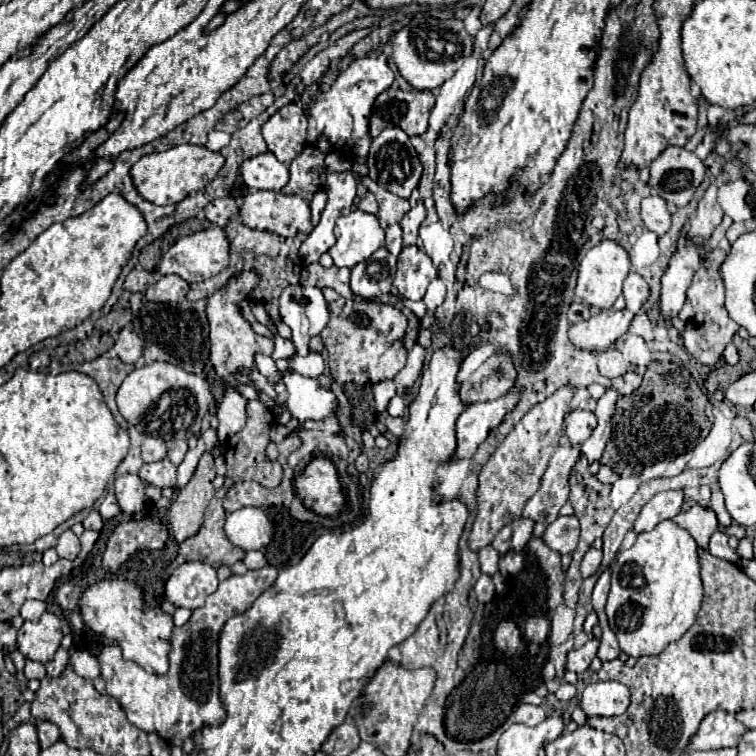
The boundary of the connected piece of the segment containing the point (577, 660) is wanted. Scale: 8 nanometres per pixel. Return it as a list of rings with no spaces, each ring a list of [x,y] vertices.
[[[596,638],[588,640],[582,648],[576,648],[576,650],[570,650],[568,652],[568,662],[566,662],[566,670],[570,672],[576,672],[576,674],[582,674],[584,670],[588,670],[592,658],[596,656],[598,652],[598,646],[600,642]]]

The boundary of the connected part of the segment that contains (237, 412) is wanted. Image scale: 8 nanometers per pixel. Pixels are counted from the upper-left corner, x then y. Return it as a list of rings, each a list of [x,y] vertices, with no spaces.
[[[234,384],[226,388],[226,394],[218,406],[218,436],[220,440],[228,440],[228,436],[236,434],[246,424],[246,400],[234,392]]]

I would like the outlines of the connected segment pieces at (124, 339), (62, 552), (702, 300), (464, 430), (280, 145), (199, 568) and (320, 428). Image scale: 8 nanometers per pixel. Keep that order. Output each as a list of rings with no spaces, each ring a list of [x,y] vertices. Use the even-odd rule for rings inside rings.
[[[122,328],[120,330],[120,336],[114,344],[114,352],[118,354],[118,358],[122,362],[128,362],[128,364],[136,364],[142,356],[142,340],[130,330],[130,328]]]
[[[66,530],[60,534],[58,538],[58,544],[56,544],[56,552],[60,558],[68,558],[68,560],[74,560],[80,552],[80,540],[78,536],[72,532],[72,530]]]
[[[716,250],[716,252],[710,252],[704,260],[702,260],[702,266],[700,270],[694,274],[692,278],[692,284],[688,288],[688,300],[692,302],[692,308],[694,308],[694,318],[686,324],[686,328],[680,332],[680,338],[684,342],[684,348],[690,356],[694,356],[700,364],[706,364],[710,368],[716,368],[724,356],[724,348],[732,342],[734,334],[738,332],[738,324],[728,316],[726,308],[724,308],[724,284],[718,276],[718,268],[720,264],[724,262],[726,254],[722,250]]]
[[[512,386],[504,396],[496,400],[468,406],[456,422],[458,448],[454,458],[456,460],[470,458],[476,452],[476,448],[488,438],[488,432],[500,426],[506,414],[510,414],[518,406],[518,402],[520,402],[520,388]]]
[[[298,104],[282,106],[268,122],[262,126],[262,136],[268,150],[282,162],[290,164],[306,146],[306,114]]]
[[[188,562],[176,568],[176,572],[168,578],[168,594],[164,588],[164,600],[196,610],[204,606],[206,596],[216,592],[218,578],[216,570],[204,562]]]
[[[330,412],[322,420],[304,420],[298,424],[298,428],[292,432],[292,436],[298,436],[302,440],[302,446],[294,450],[288,456],[288,466],[296,468],[298,462],[308,454],[326,454],[326,456],[338,456],[348,458],[348,448],[344,442],[344,428],[338,420],[338,412]]]

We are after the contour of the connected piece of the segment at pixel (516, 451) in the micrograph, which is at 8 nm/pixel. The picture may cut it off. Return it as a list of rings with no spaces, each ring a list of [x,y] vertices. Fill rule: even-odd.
[[[570,386],[556,390],[544,402],[536,404],[504,438],[498,450],[490,456],[490,460],[480,470],[480,486],[478,486],[478,514],[468,538],[470,550],[478,552],[488,546],[494,536],[500,532],[504,524],[510,524],[514,518],[522,516],[524,504],[536,494],[540,488],[542,476],[548,468],[548,462],[558,446],[562,436],[562,422],[566,416],[566,402],[572,398],[574,390]]]

